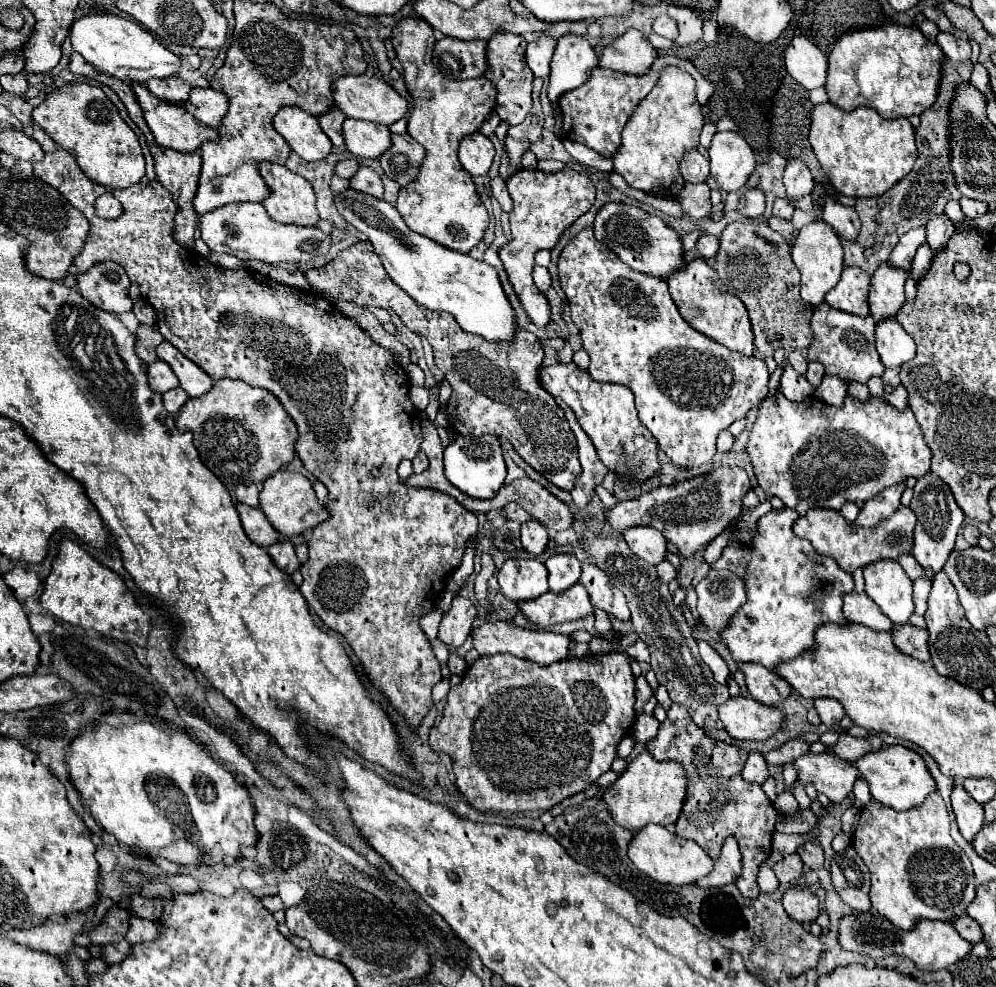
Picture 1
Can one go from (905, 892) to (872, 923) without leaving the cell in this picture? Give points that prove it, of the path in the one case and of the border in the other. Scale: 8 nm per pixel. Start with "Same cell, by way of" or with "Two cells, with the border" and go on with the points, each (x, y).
Two cells, with the border (872, 910), (887, 918), (898, 928), (903, 929), (910, 929), (916, 920), (921, 920), (922, 918), (944, 922), (951, 921)

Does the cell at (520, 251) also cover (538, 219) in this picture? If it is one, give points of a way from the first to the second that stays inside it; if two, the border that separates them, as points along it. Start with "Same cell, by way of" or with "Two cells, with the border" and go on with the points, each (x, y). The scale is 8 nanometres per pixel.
Same cell, by way of (529, 248), (531, 234)

